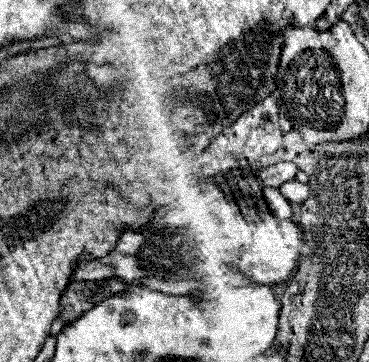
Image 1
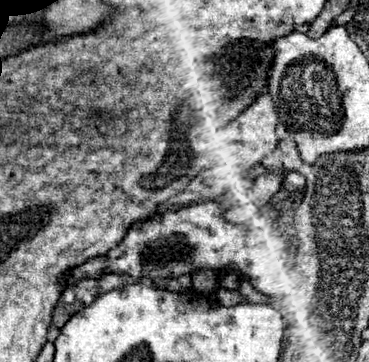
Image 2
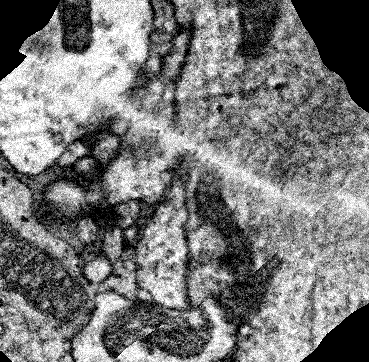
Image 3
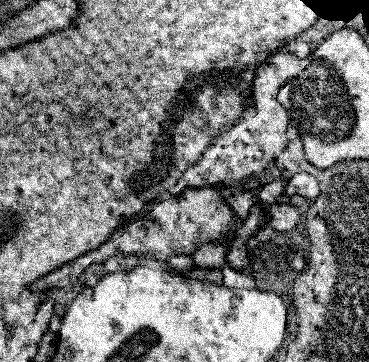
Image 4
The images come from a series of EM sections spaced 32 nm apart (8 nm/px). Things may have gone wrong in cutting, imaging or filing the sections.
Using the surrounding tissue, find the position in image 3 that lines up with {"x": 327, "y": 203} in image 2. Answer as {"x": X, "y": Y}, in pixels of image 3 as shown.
{"x": 60, "y": 282}

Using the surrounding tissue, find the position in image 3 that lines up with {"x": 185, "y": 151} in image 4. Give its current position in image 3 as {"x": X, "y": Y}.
{"x": 203, "y": 229}

